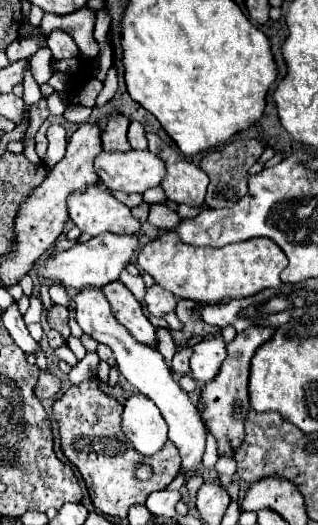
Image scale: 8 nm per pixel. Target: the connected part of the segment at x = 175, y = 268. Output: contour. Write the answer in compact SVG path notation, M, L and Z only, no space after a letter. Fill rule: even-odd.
M168 233L160 235L140 249L138 265L158 285L168 289L178 299L220 303L224 299L244 299L260 293L262 289L278 287L282 283L280 273L286 269L288 257L268 237L258 237L246 243L234 243L222 249L214 249L186 245L178 241L178 237Z

